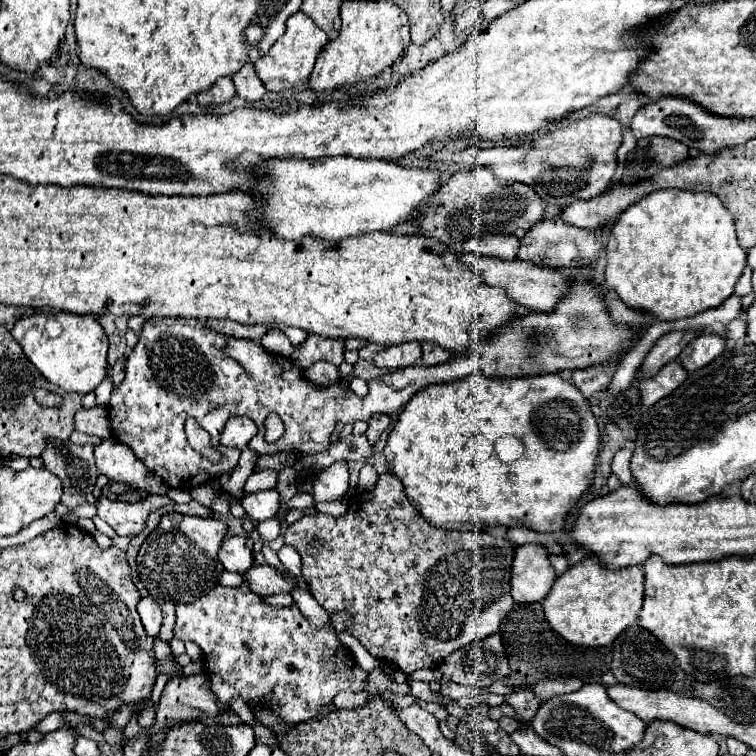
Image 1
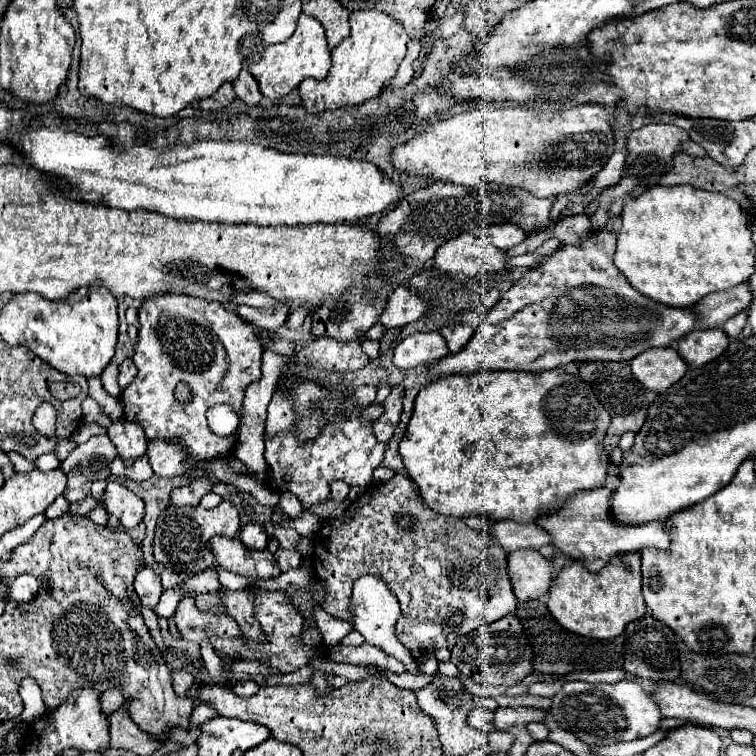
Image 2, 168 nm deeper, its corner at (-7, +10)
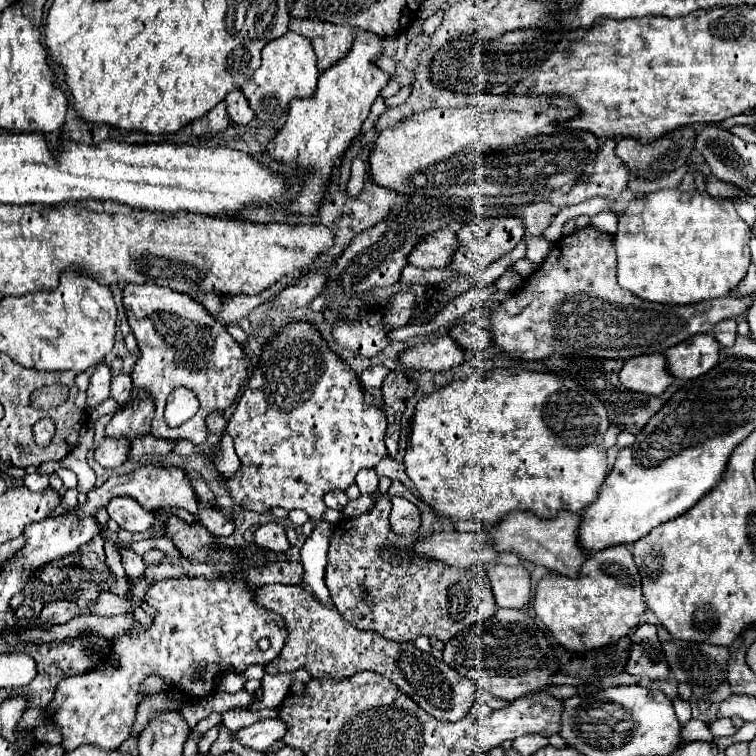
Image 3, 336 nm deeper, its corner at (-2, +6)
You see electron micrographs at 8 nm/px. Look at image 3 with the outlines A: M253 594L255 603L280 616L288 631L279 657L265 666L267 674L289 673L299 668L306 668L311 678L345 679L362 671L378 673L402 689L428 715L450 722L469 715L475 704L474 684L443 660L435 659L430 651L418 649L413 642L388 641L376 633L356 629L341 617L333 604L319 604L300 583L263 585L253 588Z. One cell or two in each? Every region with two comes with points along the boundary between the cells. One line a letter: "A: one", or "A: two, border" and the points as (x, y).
A: one

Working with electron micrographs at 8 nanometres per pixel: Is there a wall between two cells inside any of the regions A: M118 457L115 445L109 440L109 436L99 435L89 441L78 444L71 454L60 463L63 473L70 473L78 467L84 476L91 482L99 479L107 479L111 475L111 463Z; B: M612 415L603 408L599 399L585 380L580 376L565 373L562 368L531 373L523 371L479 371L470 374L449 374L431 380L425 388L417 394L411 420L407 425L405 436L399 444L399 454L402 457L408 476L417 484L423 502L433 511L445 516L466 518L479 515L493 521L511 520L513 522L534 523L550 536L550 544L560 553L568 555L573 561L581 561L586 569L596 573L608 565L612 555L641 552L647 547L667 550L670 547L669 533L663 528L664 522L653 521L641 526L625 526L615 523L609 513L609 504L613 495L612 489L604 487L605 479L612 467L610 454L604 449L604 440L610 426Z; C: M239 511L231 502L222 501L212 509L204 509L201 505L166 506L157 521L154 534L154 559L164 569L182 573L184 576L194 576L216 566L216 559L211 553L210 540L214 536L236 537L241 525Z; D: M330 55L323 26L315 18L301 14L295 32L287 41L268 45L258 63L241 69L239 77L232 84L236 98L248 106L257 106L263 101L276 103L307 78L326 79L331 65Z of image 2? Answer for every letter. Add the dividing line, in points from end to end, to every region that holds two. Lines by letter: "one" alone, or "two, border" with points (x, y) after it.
A: one
B: two, border (603, 487), (579, 489), (573, 492), (559, 506), (549, 505), (541, 507), (534, 522)
C: one
D: two, border (248, 67), (248, 72), (256, 80), (259, 91), (265, 100)

